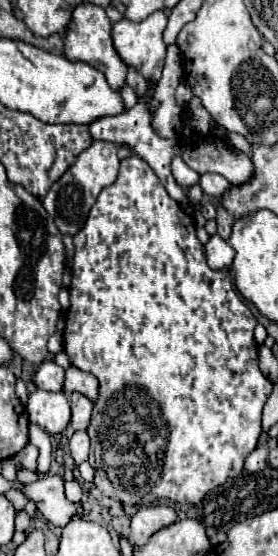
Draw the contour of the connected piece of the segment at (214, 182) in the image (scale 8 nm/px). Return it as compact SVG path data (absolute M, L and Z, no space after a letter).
M205 173L200 180L199 185L203 192L218 198L232 186L223 176L215 173Z

